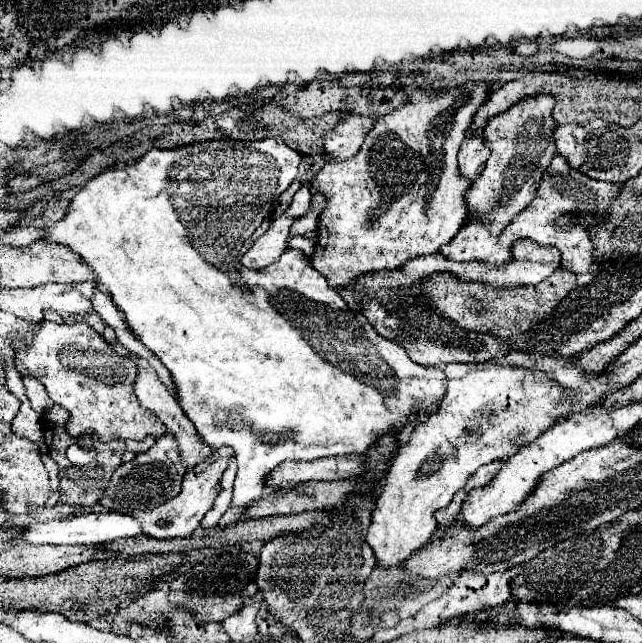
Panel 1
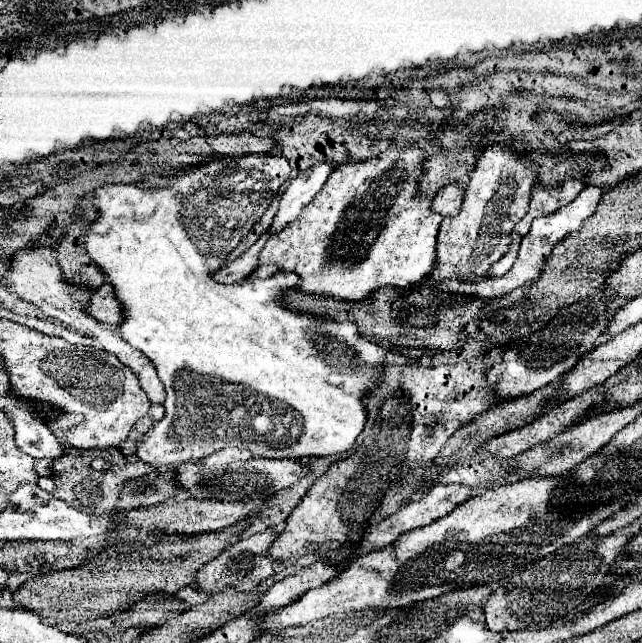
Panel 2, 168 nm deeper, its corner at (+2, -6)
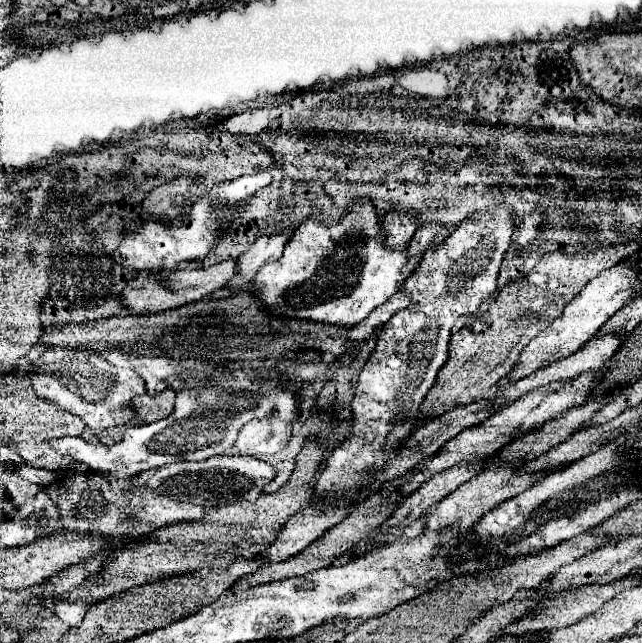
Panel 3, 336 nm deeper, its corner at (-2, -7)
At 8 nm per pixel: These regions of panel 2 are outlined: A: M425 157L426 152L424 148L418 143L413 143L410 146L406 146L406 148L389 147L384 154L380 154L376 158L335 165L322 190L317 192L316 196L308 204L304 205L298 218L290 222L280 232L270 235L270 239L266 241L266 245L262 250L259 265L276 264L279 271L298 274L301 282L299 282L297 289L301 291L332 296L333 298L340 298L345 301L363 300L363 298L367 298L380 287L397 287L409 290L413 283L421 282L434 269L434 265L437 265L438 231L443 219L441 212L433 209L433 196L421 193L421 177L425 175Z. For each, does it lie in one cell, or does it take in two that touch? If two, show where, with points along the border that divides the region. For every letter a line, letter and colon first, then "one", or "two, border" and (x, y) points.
A: one

